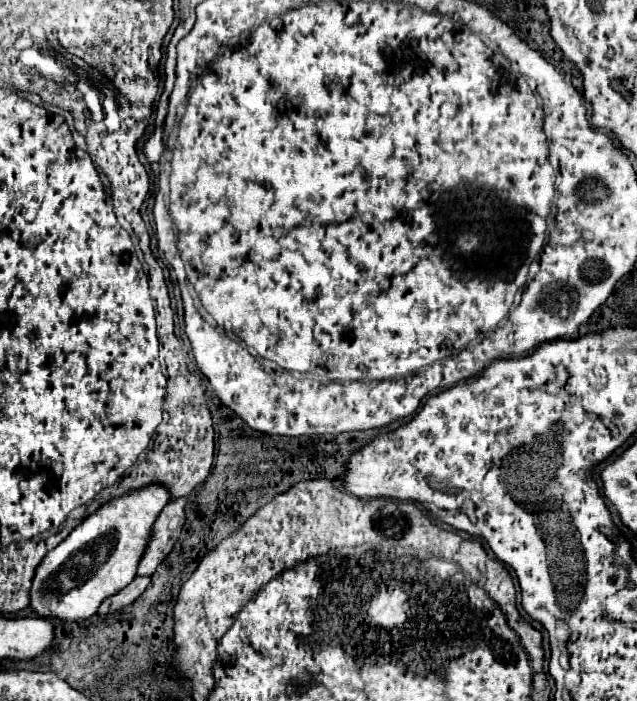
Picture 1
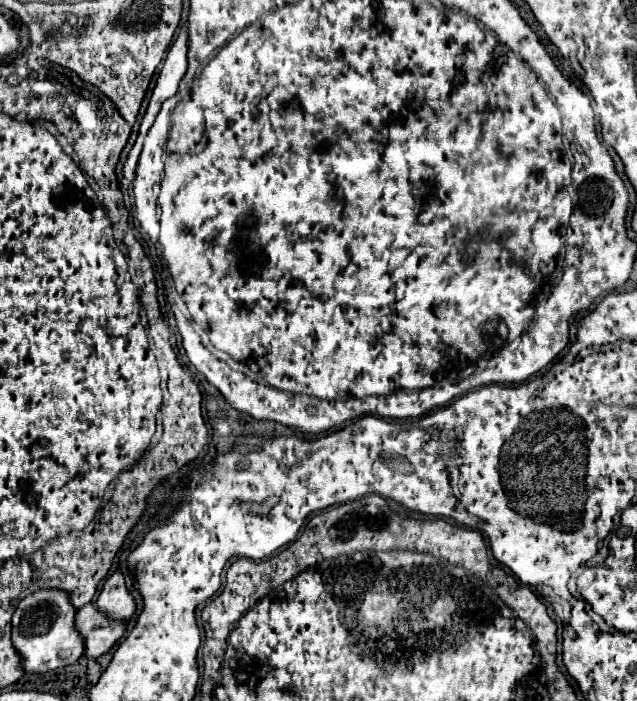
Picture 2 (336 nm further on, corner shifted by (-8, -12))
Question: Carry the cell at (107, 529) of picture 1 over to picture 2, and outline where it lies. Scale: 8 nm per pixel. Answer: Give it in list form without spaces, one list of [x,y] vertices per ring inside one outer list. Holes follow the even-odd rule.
[[[38,590],[26,596],[12,614],[12,646],[20,654],[24,674],[46,674],[56,668],[74,664],[82,652],[82,638],[72,630],[76,608],[70,604],[66,592]]]

